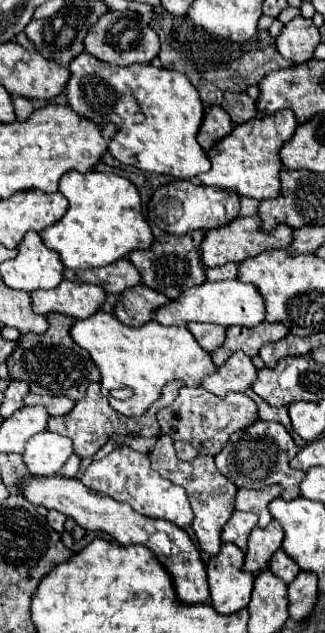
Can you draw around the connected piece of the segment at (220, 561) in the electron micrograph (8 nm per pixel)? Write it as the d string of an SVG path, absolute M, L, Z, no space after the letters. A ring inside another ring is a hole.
M222 545L220 553L208 563L208 587L210 605L222 613L230 615L244 609L250 601L254 575L242 569L244 553L234 545Z

